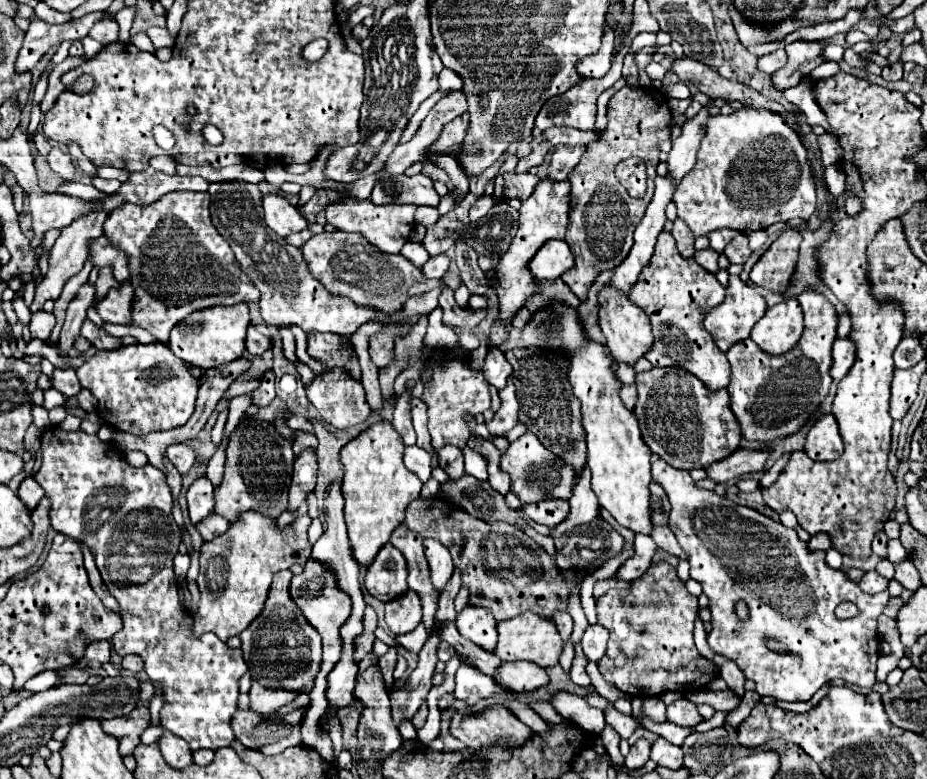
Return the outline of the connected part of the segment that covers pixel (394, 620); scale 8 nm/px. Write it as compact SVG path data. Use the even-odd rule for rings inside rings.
M409 591L401 599L385 603L385 621L395 635L413 631L421 623L421 599Z

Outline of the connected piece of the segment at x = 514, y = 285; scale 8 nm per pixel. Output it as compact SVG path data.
M541 179L541 183L537 185L535 193L523 201L521 209L519 209L519 227L517 227L517 235L513 237L509 249L505 251L505 255L501 255L497 267L495 267L495 275L493 275L493 289L499 295L499 317L495 319L493 327L491 327L491 335L489 335L489 347L499 347L507 341L507 333L509 327L513 323L513 317L517 315L517 311L521 311L527 305L527 299L533 297L535 293L539 293L537 289L537 281L533 277L533 273L527 269L529 261L533 259L533 255L551 239L565 239L565 231L567 231L567 223L569 223L569 205L571 205L571 185L569 181L563 183L549 183L549 179Z

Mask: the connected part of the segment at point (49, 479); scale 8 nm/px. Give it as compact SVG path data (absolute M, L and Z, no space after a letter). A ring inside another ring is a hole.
M243 357L243 359L237 359L237 361L233 361L233 363L227 363L225 367L215 367L213 371L207 371L207 377L205 377L205 381L203 381L203 385L201 385L201 389L199 389L195 413L193 413L191 419L189 419L183 427L179 427L179 429L165 431L165 433L149 433L149 435L145 435L145 437L133 437L133 435L127 435L127 433L121 433L121 431L113 431L111 443L113 443L121 453L133 451L133 449L143 451L143 453L149 457L149 463L151 463L151 465L145 465L145 467L139 467L139 469L137 469L137 467L131 467L129 463L125 463L125 459L121 457L119 451L115 451L113 447L105 447L105 443L101 443L101 441L97 439L97 435L87 435L87 433L83 433L83 431L67 433L67 431L63 431L61 427L49 427L49 429L43 431L43 437L41 437L43 465L41 465L39 473L35 475L35 481L45 489L45 495L47 495L47 499L51 501L51 527L53 527L57 533L67 535L67 537L71 537L71 539L83 543L83 545L93 553L103 583L109 587L111 595L113 595L113 597L119 601L119 605L121 605L123 629L111 639L115 653L121 655L121 657L135 653L135 655L139 655L139 657L145 661L145 673L147 673L147 677L149 677L153 683L159 683L161 689L163 689L165 705L163 705L163 709L161 709L161 725L163 725L165 729L169 729L173 735L185 739L185 741L189 743L191 751L197 751L197 749L211 749L211 751L217 751L217 749L221 749L221 747L229 747L229 745L235 741L229 721L231 721L231 717L233 717L235 711L237 711L237 697L239 697L239 685L237 685L237 683L239 683L239 679L249 671L249 667L247 667L247 663L243 661L243 653L241 653L239 649L231 649L227 643L221 643L217 637L193 639L193 633L191 633L191 623L193 623L193 621L191 621L191 617L183 611L183 605L181 605L179 593L177 593L177 581L175 581L175 575L173 575L173 557L177 555L177 547L179 547L179 543L181 543L181 533L179 533L179 527L177 527L177 523L175 523L175 519L173 519L173 515L171 515L171 503L173 503L173 497L175 497L175 499L179 497L179 491L181 491L181 475L179 475L179 471L169 463L169 459L165 459L165 449L167 449L169 445L173 445L173 443L179 443L179 441L187 441L187 439L197 437L197 433L205 427L209 415L215 411L215 405L219 403L219 399L221 399L221 395L227 391L227 387L229 387L239 375L243 375L243 373L249 371L249 369L251 369L251 363L249 363L249 359Z

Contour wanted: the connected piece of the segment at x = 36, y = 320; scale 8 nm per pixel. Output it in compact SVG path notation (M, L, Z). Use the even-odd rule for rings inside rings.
M37 311L31 315L31 323L29 323L29 331L31 331L31 337L33 339L49 339L53 327L55 327L57 319L53 313L45 313L45 311Z

